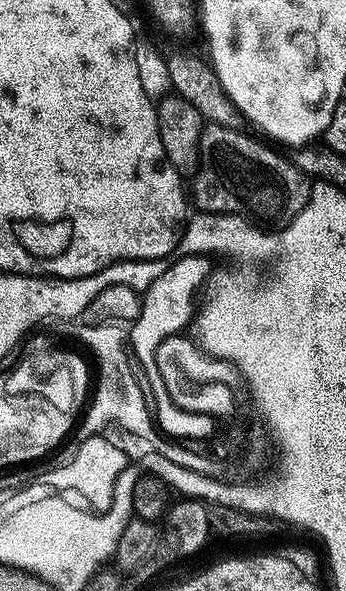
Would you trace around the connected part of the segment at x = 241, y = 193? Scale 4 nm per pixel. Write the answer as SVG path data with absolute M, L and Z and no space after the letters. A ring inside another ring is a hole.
M207 124L201 134L201 142L199 143L199 166L193 173L195 179L195 196L193 192L193 204L199 212L234 212L244 218L250 218L252 221L258 222L263 226L282 226L291 223L297 214L303 212L303 208L311 200L313 191L312 181L308 178L303 171L295 165L294 159L282 156L279 152L274 152L267 144L262 144L259 140L254 140L251 136L246 136L243 130L239 128L226 128L220 124Z

